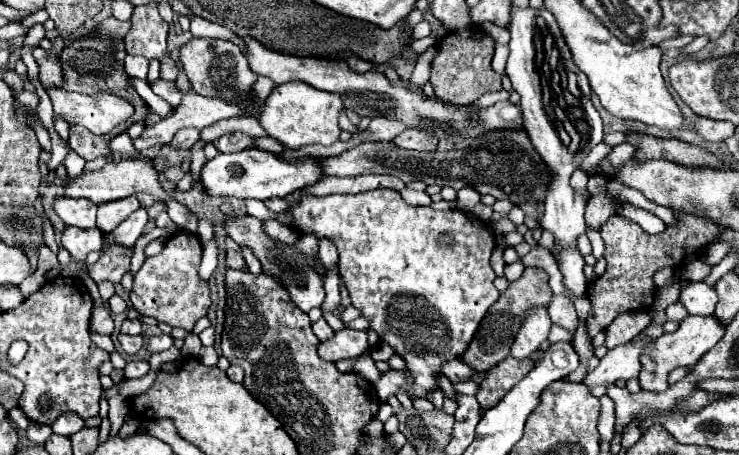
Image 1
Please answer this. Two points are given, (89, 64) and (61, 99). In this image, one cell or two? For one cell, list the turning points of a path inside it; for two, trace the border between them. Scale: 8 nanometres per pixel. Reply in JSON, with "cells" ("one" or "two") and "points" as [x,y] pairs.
{"cells":"two","points":[[62,88],[66,89],[66,91],[80,92],[91,96],[96,96],[98,93],[101,92],[111,93]]}

